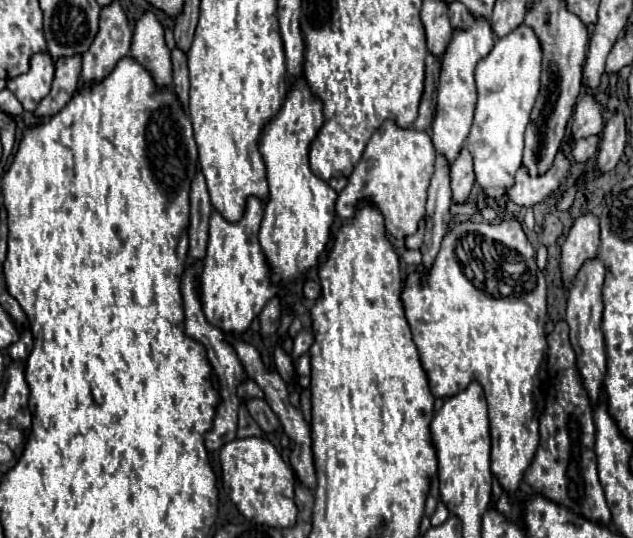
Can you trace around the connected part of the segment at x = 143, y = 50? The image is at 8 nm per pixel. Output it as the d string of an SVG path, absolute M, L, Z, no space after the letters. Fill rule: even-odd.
M143 12L137 20L133 32L131 54L139 60L155 78L159 86L169 86L173 82L171 76L171 52L165 44L163 26L153 12Z

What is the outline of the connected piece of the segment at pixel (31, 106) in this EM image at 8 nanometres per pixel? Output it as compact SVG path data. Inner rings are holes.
M37 52L31 56L29 70L7 80L7 88L19 98L24 110L33 112L37 104L49 94L53 72L51 56L47 52Z

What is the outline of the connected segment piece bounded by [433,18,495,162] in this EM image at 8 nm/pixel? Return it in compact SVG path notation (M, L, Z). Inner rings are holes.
M475 18L475 22L465 30L453 30L453 36L441 56L441 76L437 88L437 104L433 119L433 144L437 152L445 154L449 162L453 162L469 134L475 110L475 66L477 62L487 56L491 46L495 44L495 34L487 18Z

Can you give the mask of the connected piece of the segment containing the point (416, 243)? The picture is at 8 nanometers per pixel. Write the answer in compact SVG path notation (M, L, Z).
M425 216L421 218L417 232L407 238L407 248L421 248L423 246L423 234L425 234Z

